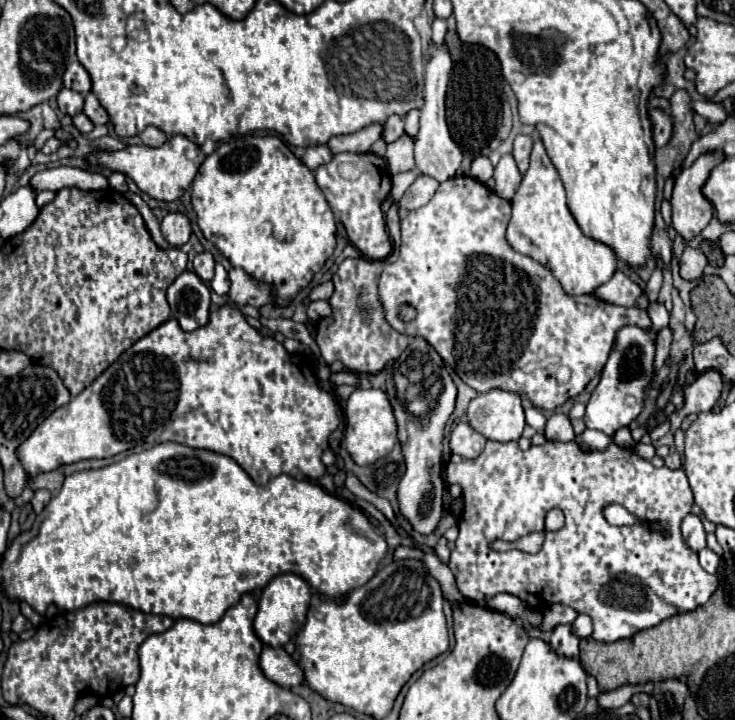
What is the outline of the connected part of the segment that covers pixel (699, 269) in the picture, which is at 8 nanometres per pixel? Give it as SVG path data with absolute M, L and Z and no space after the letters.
M686 246L679 259L679 273L685 280L696 280L703 276L706 268L706 256L698 248Z

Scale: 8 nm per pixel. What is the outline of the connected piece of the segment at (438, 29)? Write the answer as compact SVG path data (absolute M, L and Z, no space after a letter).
M434 18L434 22L432 22L432 40L434 40L434 42L444 42L444 34L446 34L446 30L448 30L446 20L442 20L442 18Z

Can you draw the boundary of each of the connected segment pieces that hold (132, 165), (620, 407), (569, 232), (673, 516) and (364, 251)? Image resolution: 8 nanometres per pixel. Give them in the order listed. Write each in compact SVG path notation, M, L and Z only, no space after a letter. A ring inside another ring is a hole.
M172 136L160 148L150 148L150 146L140 144L140 146L126 146L124 150L96 150L86 156L86 162L90 166L100 166L100 168L110 168L114 172L122 172L130 176L142 192L150 194L156 200L172 202L172 200L178 200L186 188L190 188L204 158L206 156L202 154L200 146L196 146L184 136Z
M650 302L648 304L648 316L652 320L652 326L648 330L638 328L638 326L624 326L616 332L614 348L610 352L610 358L602 370L600 382L594 388L588 404L586 404L586 414L584 422L588 428L600 430L604 434L614 434L620 426L628 426L644 406L644 396L646 390L650 388L654 380L654 354L656 354L656 338L658 332L668 326L668 310L660 302Z
M542 140L534 142L530 168L524 174L522 184L512 200L512 218L506 230L506 240L516 252L526 254L542 266L550 268L568 296L592 294L598 286L608 282L618 268L616 254L612 254L608 246L586 238L572 218L566 206L564 186L544 150Z
M486 442L486 448L476 460L448 464L446 480L448 484L460 484L464 498L464 510L458 522L460 534L450 556L450 570L456 578L460 594L478 606L500 592L518 596L536 612L544 612L552 604L566 604L578 614L592 618L594 640L616 642L632 638L636 632L652 628L674 614L684 614L706 604L718 586L716 576L708 574L700 566L698 552L690 550L680 534L680 522L694 504L692 490L682 468L654 468L634 450L626 450L614 442L610 442L602 452L584 452L576 442L546 442L544 446L532 446L528 452L522 452L518 442ZM608 504L620 504L630 514L638 514L646 520L666 522L668 536L646 532L644 526L608 524L604 518L604 508ZM552 508L560 508L564 512L566 524L558 532L546 532L540 552L496 552L490 548L494 540L516 542L530 532L544 530L546 512Z
M336 154L328 164L316 170L316 182L322 188L334 216L346 228L348 240L358 248L358 252L368 260L384 260L392 252L392 242L386 230L382 202L390 194L392 182L386 160L378 154Z

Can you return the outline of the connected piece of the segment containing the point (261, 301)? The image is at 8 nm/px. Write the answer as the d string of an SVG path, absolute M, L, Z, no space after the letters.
M234 268L228 272L230 276L230 290L228 296L236 306L254 306L254 308L262 308L264 304L270 302L270 286L252 280L244 270Z

